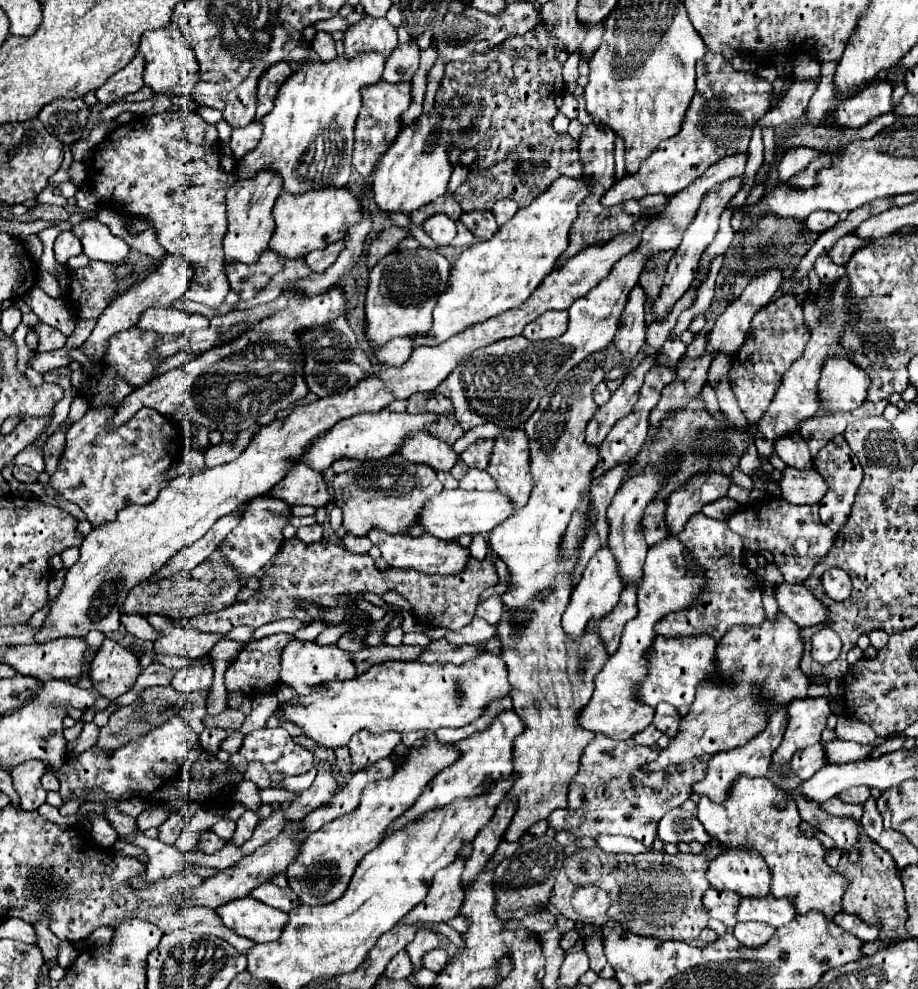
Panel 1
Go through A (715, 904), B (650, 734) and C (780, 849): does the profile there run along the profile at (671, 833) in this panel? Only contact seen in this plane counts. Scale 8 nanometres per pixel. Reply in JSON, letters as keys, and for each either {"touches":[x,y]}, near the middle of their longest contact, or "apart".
{"A":"apart","B":"apart","C":{"touches":[702,825]}}

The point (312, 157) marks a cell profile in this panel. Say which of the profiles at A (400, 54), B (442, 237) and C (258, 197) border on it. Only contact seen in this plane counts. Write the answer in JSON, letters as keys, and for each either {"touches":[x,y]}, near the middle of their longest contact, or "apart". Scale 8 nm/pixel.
{"A":{"touches":[383,69]},"B":"apart","C":{"touches":[265,170]}}

